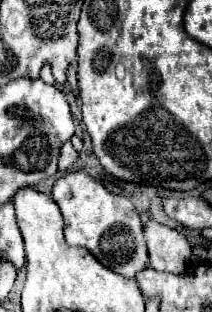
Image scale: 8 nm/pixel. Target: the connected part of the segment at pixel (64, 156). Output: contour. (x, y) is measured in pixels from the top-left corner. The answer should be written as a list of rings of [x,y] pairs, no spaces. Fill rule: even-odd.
[[[70,141],[64,143],[62,149],[60,149],[60,157],[58,157],[58,169],[60,169],[60,171],[68,171],[68,169],[74,165],[76,159],[78,159],[78,153],[74,151],[72,143],[70,143]]]

